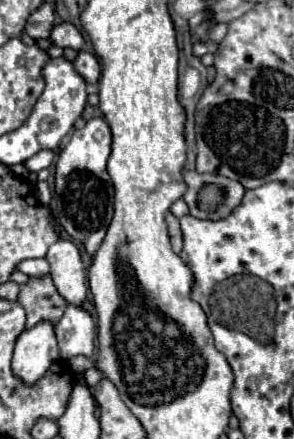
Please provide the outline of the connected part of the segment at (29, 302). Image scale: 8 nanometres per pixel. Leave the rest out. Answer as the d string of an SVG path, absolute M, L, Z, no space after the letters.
M49 276L31 278L27 284L21 284L17 302L27 312L27 328L37 324L39 320L49 320L55 324L63 316L63 310L67 306L65 298L59 296Z

